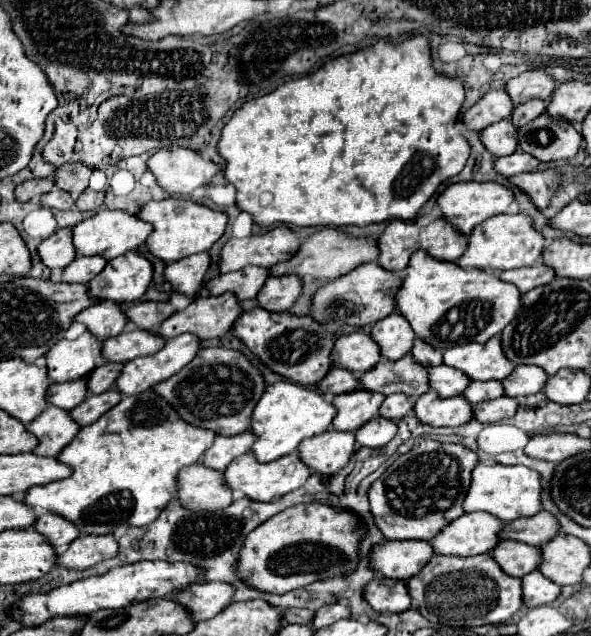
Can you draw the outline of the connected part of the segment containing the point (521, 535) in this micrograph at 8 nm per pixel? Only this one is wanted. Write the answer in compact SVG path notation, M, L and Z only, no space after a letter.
M541 511L533 519L517 519L505 525L505 535L501 535L501 539L515 539L515 541L533 543L533 545L545 545L559 533L561 533L561 525L555 519L555 515L549 511Z

